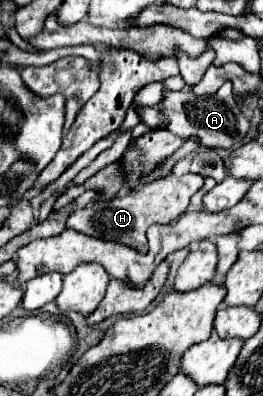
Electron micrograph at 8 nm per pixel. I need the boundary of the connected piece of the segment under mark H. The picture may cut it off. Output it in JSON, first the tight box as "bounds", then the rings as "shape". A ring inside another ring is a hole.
{"bounds":[66,175,204,253],"shape":[[[166,175],[158,181],[146,183],[146,185],[138,185],[136,189],[128,191],[126,195],[116,195],[112,199],[98,199],[88,203],[84,209],[74,211],[68,221],[66,221],[66,229],[74,229],[78,233],[84,233],[88,237],[96,237],[96,239],[106,239],[106,241],[114,241],[114,243],[122,243],[128,247],[134,247],[142,253],[148,251],[148,241],[146,241],[146,229],[150,225],[166,225],[176,221],[188,207],[190,197],[198,191],[198,187],[202,187],[204,177],[202,175],[182,175],[182,177],[174,177],[174,175]]]}

